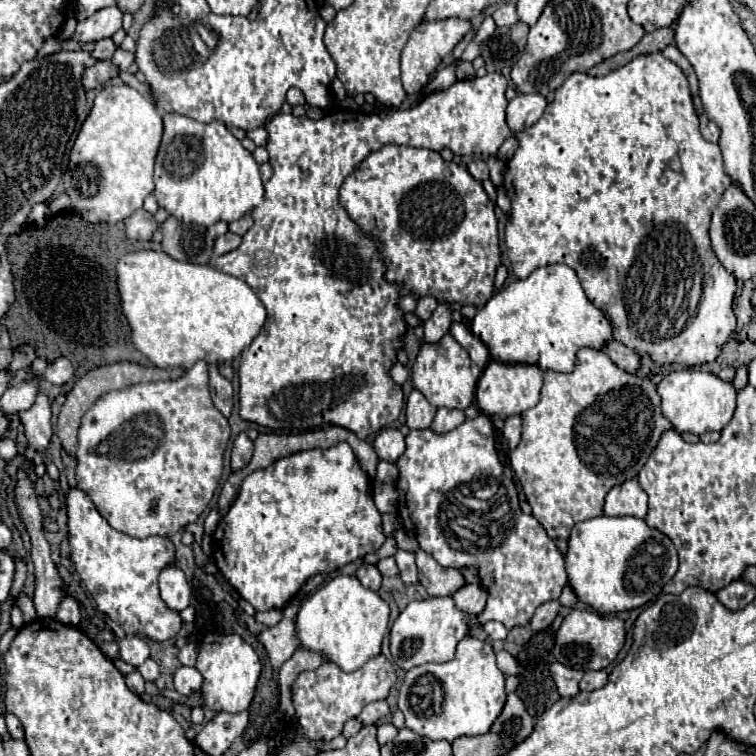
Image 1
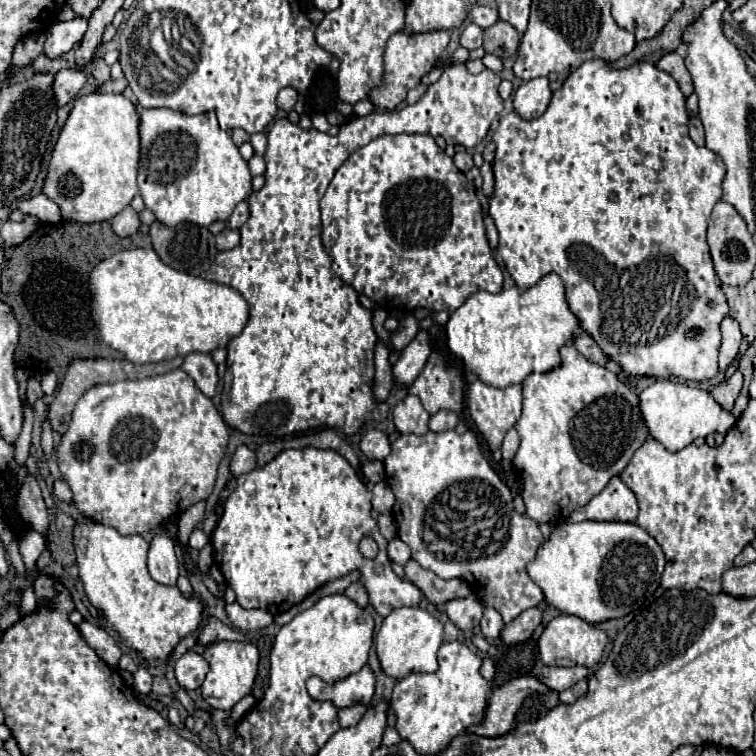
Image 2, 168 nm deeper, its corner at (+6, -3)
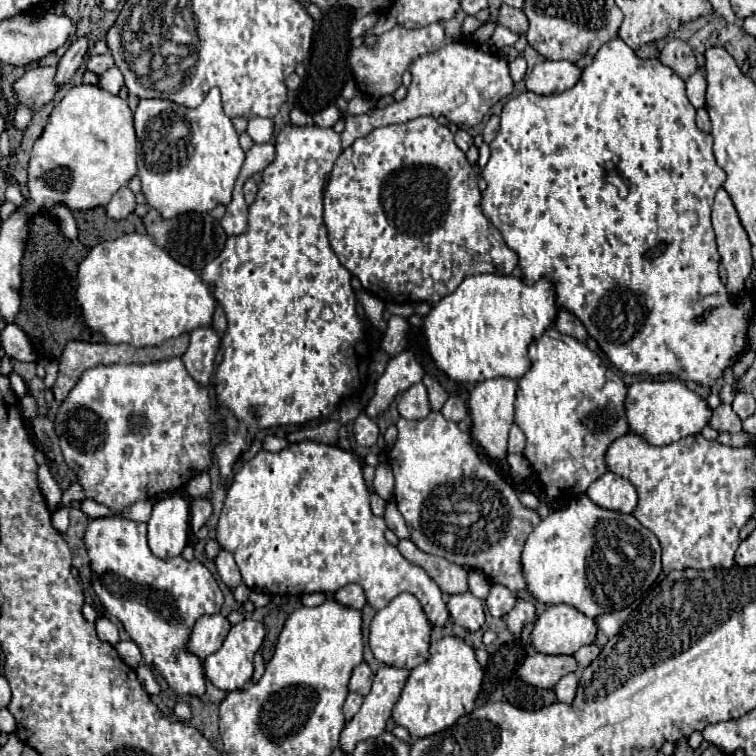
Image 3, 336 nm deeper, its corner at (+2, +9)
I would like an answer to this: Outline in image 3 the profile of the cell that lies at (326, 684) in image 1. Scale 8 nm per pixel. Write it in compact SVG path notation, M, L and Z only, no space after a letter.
M362 662L360 666L356 666L350 678L350 692L360 692L362 696L366 696L370 692L370 686L372 686L372 670L366 662Z

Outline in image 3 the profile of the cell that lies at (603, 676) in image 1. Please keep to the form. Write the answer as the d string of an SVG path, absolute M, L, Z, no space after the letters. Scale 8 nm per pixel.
M570 672L566 674L558 684L556 684L556 696L560 702L572 702L574 700L574 694L576 694L576 688L578 688L578 674L576 672Z

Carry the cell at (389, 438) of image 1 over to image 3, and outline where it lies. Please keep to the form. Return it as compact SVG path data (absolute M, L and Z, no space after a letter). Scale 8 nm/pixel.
M360 412L360 416L354 420L354 438L360 446L374 446L378 440L378 424L368 418L364 412Z

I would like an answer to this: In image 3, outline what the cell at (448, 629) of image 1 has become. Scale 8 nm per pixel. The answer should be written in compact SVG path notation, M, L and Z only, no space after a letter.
M400 594L396 596L386 608L376 612L370 624L370 648L382 664L394 668L412 670L430 660L430 636L432 636L432 622L428 620L422 604L414 594Z

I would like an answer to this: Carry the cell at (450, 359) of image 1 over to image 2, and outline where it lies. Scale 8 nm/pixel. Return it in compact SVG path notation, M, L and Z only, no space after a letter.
M434 352L408 392L422 400L428 414L436 414L444 408L460 412L462 388L464 380L460 370L454 364L448 364L444 354Z

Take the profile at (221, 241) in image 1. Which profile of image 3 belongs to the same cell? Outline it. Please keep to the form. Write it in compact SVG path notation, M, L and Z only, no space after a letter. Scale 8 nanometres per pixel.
M236 182L232 202L226 206L226 214L222 218L222 228L226 234L244 234L248 224L248 204L242 196L242 184Z

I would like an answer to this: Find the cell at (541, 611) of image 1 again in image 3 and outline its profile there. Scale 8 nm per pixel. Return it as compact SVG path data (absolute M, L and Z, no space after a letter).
M518 600L506 616L508 630L516 636L522 632L524 624L534 622L534 620L536 620L536 608L534 608L534 602L530 602L530 600Z

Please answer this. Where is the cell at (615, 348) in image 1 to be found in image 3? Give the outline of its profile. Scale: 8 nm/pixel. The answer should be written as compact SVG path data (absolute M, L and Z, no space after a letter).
M560 308L558 310L558 316L554 320L554 328L568 334L568 336L576 336L580 342L586 342L588 340L588 332L584 328L584 324L566 308Z

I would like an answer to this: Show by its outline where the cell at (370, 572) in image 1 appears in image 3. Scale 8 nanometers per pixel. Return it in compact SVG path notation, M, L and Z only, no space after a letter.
M346 584L336 592L336 600L344 600L344 604L348 604L350 608L362 608L366 604L366 596L360 584Z

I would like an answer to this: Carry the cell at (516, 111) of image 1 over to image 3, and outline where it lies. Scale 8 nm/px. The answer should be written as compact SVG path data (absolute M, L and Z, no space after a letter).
M544 60L536 64L532 72L526 76L526 90L540 96L560 94L572 88L572 84L576 84L576 80L580 78L580 72L582 70L576 68L576 64L572 62Z

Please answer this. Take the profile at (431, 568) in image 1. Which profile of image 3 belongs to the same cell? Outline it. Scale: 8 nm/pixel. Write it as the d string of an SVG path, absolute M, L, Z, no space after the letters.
M402 540L398 544L398 550L408 562L424 568L426 574L440 586L442 592L456 594L456 592L468 590L468 570L466 568L452 564L440 556L432 556L432 554L418 550L412 540Z

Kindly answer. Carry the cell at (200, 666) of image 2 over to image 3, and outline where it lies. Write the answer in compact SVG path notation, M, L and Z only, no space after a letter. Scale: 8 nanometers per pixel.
M220 614L202 616L196 622L196 626L186 642L186 650L204 662L210 654L214 654L220 648L228 630L230 630L230 624L224 616L220 616Z

